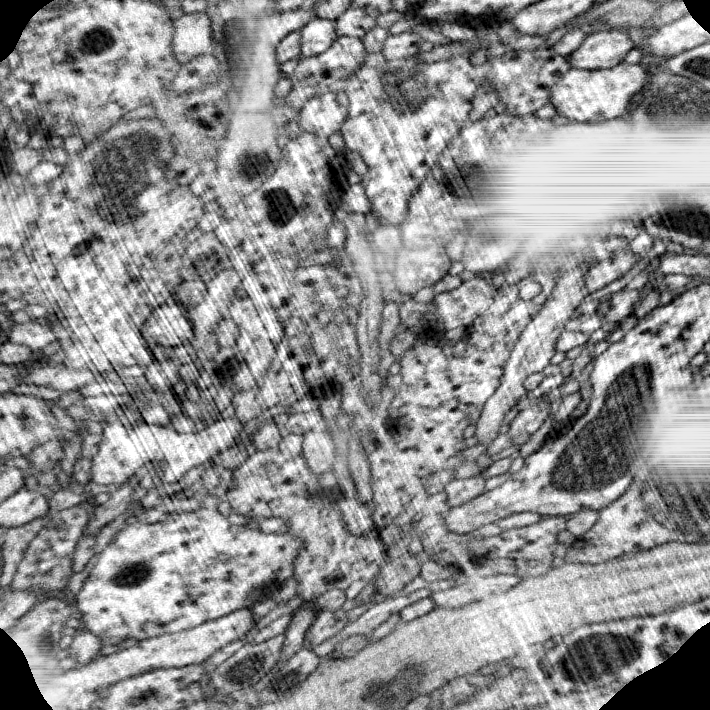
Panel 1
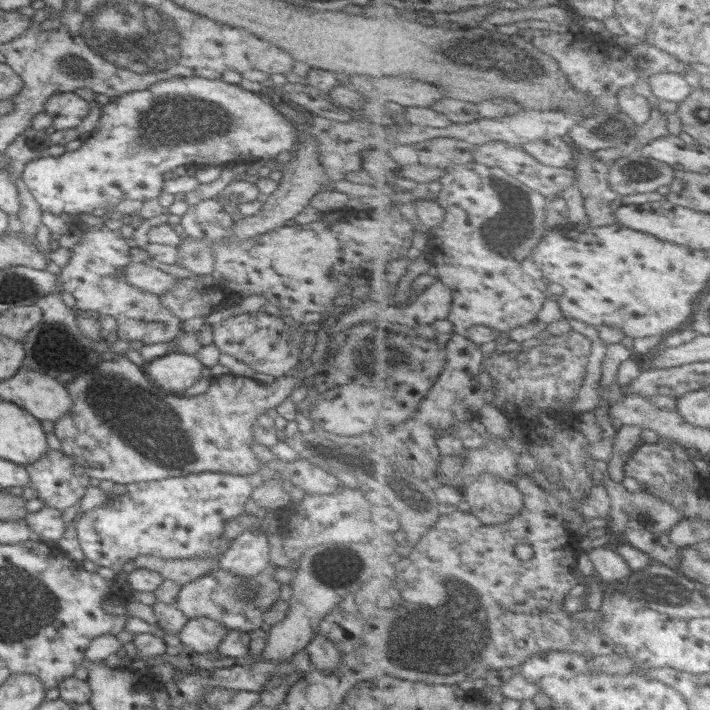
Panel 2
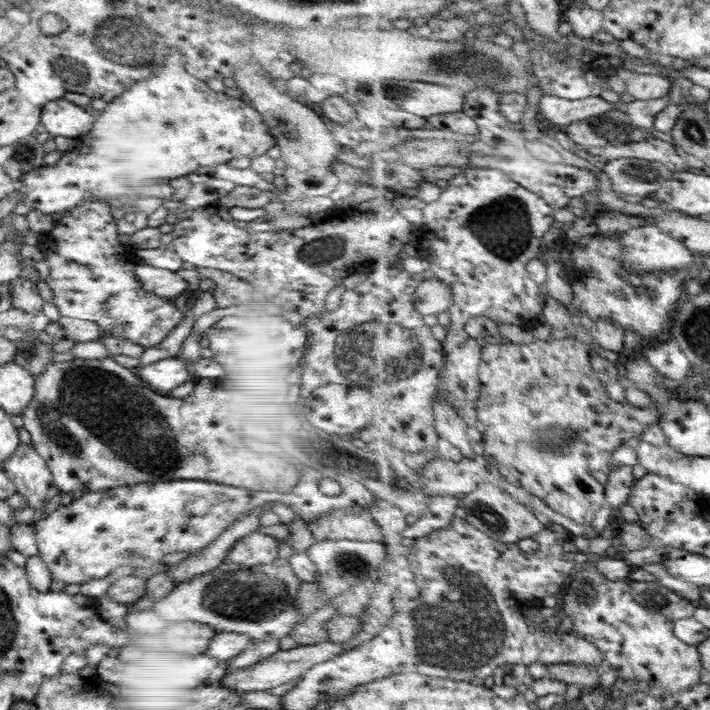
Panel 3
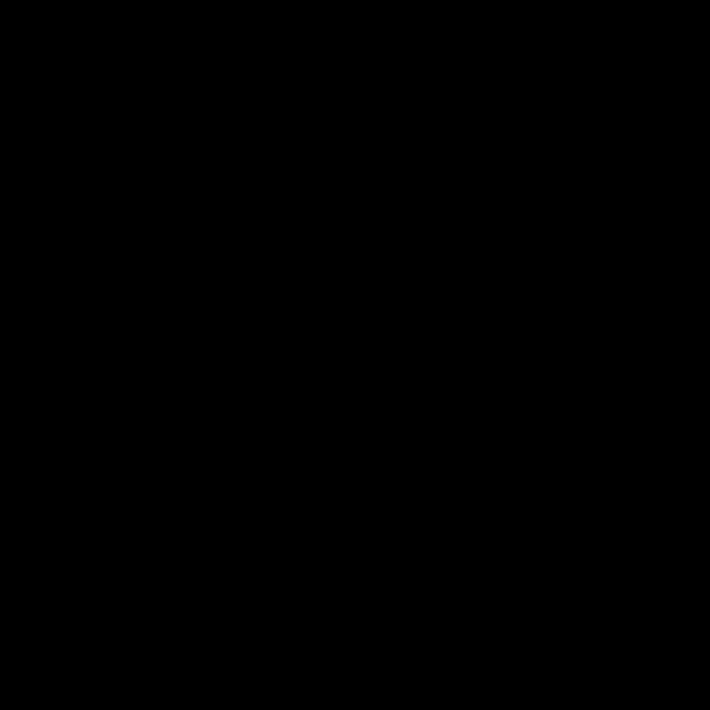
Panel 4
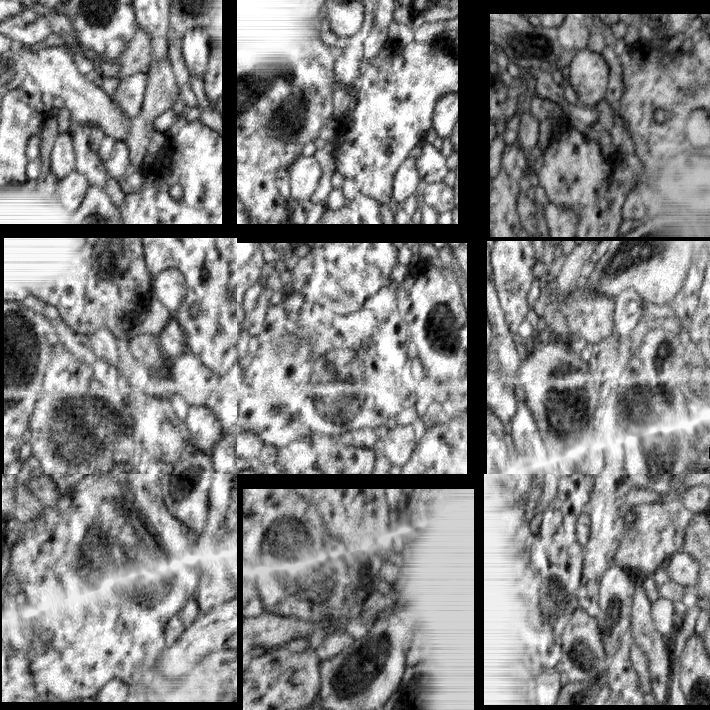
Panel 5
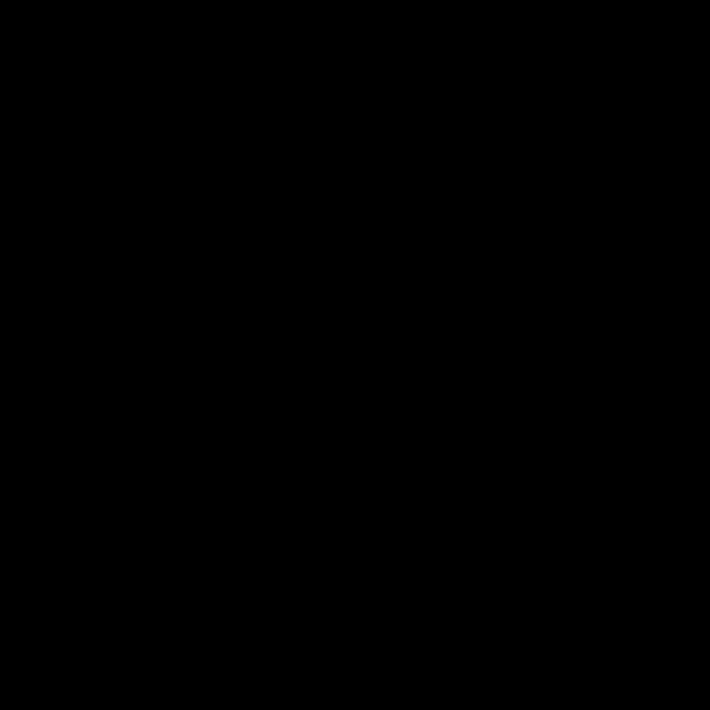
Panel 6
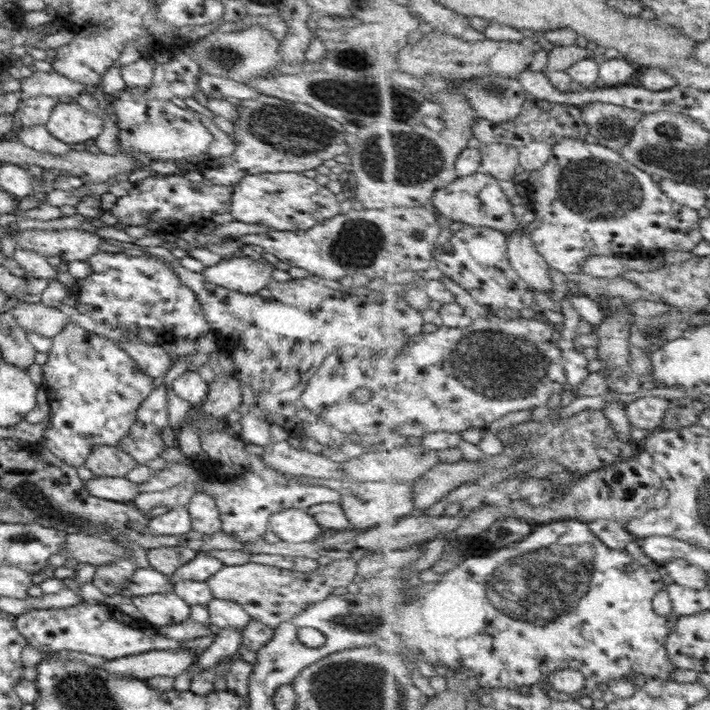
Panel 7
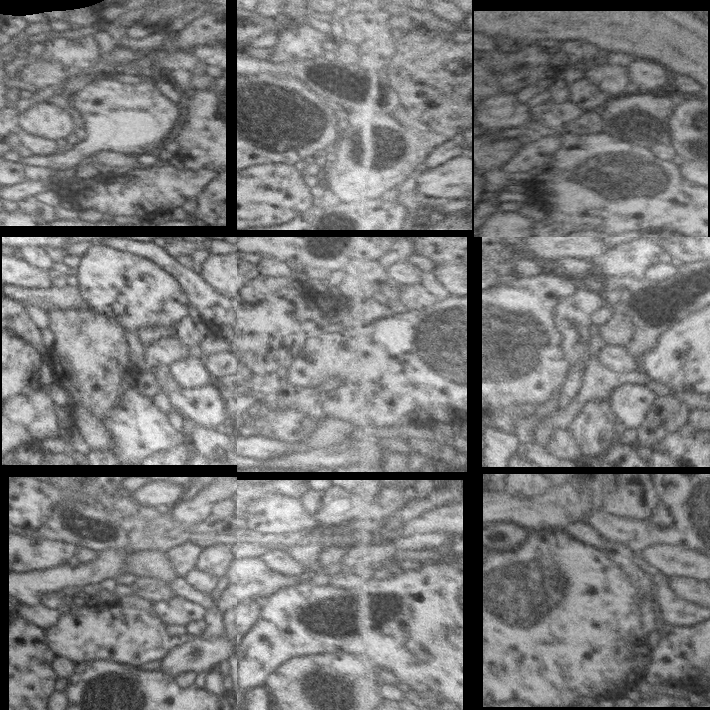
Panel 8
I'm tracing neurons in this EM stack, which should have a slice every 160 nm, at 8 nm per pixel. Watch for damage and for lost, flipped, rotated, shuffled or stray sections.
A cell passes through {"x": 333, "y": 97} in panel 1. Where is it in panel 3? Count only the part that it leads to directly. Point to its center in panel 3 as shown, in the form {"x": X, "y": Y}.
{"x": 255, "y": 548}

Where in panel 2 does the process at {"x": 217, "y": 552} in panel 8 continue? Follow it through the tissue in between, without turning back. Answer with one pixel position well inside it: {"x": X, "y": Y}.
{"x": 37, "y": 610}

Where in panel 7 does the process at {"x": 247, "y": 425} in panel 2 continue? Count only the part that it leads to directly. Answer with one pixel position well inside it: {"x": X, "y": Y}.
{"x": 94, "y": 391}

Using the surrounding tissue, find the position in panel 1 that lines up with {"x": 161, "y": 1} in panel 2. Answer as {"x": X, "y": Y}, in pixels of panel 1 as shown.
{"x": 696, "y": 541}

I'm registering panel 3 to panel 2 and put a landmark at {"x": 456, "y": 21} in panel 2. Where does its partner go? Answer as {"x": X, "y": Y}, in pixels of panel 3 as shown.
{"x": 451, "y": 30}

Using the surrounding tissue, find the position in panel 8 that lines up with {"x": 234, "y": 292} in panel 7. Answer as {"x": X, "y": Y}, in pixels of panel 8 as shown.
{"x": 216, "y": 285}

